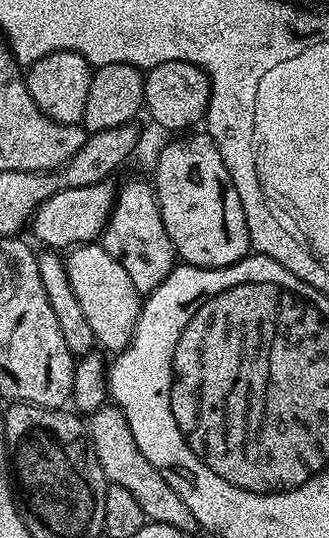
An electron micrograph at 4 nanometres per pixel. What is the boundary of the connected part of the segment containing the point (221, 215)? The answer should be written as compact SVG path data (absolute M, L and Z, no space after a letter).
M191 131L176 137L179 138L160 151L153 180L159 214L165 223L165 231L169 231L169 239L175 245L175 252L186 264L200 265L203 269L220 269L237 263L248 256L251 240L245 223L245 211L241 207L237 187L233 187L233 179L225 167L225 159L221 159L221 151L217 151L213 139L206 132Z

